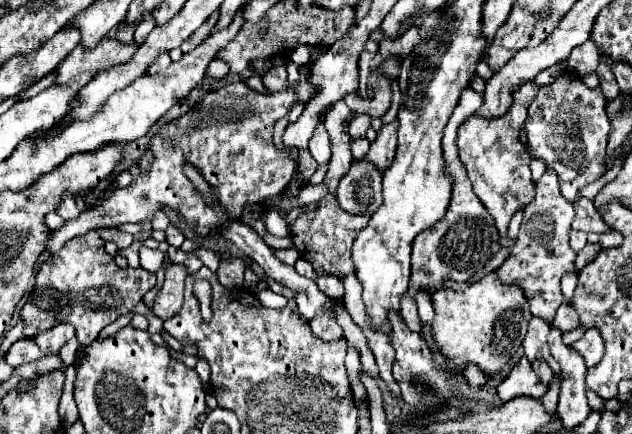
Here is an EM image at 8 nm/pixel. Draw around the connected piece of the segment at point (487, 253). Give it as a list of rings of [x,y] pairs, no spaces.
[[[467,87],[461,93],[459,105],[455,107],[449,123],[445,125],[443,131],[443,157],[445,157],[445,165],[449,169],[449,173],[455,177],[453,183],[453,197],[451,197],[451,205],[445,213],[445,217],[441,221],[437,221],[429,231],[423,231],[421,235],[415,237],[413,241],[413,251],[411,251],[411,277],[409,277],[409,295],[415,297],[417,291],[421,291],[421,287],[429,293],[433,293],[435,289],[441,287],[441,283],[445,279],[451,279],[455,283],[463,283],[467,281],[473,273],[481,271],[485,267],[485,263],[499,251],[499,233],[497,227],[491,219],[491,215],[487,213],[487,209],[483,207],[483,203],[477,199],[477,195],[471,189],[471,183],[467,179],[467,171],[459,159],[459,149],[457,149],[457,129],[459,123],[467,117],[473,115],[483,103],[483,95],[475,93],[471,87]]]

